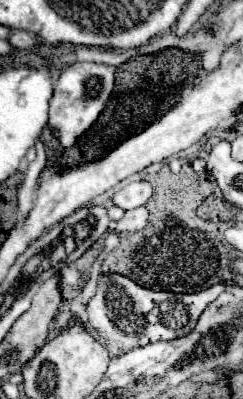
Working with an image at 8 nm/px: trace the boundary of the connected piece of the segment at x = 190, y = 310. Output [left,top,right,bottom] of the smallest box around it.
[87,274,225,358]

